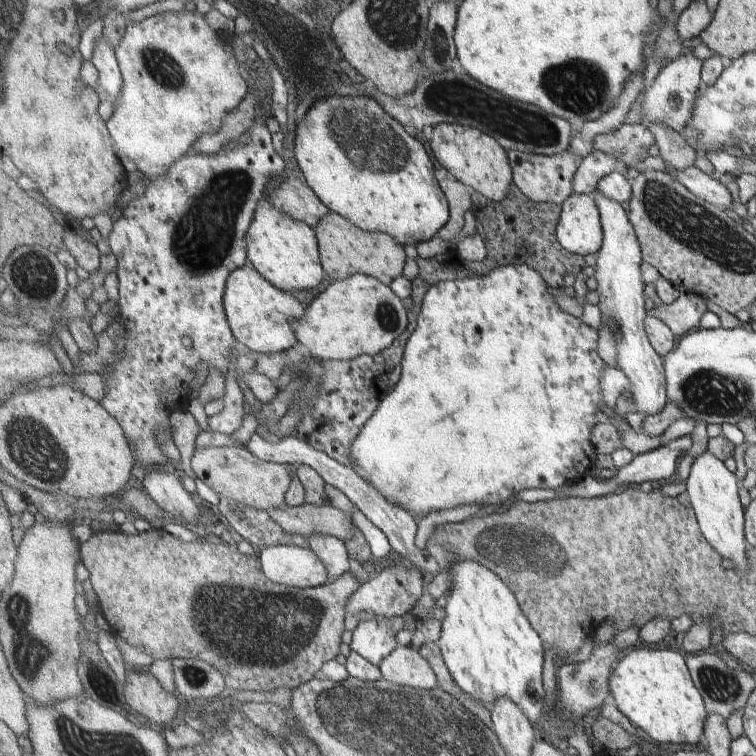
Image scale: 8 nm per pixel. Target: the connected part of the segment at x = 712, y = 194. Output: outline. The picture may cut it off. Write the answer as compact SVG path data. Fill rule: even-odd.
M660 158L656 159L655 165L660 167L665 173L669 173L673 178L681 181L693 194L713 203L718 207L731 208L733 196L727 186L723 186L719 180L711 178L703 170L699 170L694 165L686 169L673 169L671 166L663 164Z

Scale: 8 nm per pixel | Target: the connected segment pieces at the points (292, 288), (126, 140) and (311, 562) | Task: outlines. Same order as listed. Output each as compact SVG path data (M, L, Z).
M272 204L259 205L248 232L248 259L255 268L281 290L293 293L297 290L317 288L325 280L320 244L316 230L307 223L277 210Z
M185 7L180 12L165 12L147 17L143 21L139 21L133 25L129 25L126 33L121 37L121 42L115 46L115 58L119 62L119 70L122 72L124 78L124 91L120 94L120 103L116 104L113 116L109 118L107 130L109 130L109 137L114 141L117 149L117 156L123 152L126 156L131 158L139 170L143 174L155 177L163 177L170 170L171 167L179 162L181 159L188 157L195 152L195 146L198 139L204 135L215 135L219 133L224 124L224 120L230 113L236 111L240 104L244 102L244 98L248 95L248 82L243 80L241 70L239 70L239 62L233 57L233 54L224 48L224 44L228 43L229 37L221 31L215 31L211 28L205 11L202 9L195 9L194 7Z
M273 545L259 555L265 574L279 584L311 588L329 581L328 568L312 547Z

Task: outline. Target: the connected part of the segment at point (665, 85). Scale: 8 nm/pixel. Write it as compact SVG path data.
M691 49L686 55L681 55L676 61L663 66L654 83L645 90L643 97L643 112L641 124L650 128L651 123L665 123L673 130L683 134L686 126L693 120L697 94L702 79L703 59L697 56L697 50Z

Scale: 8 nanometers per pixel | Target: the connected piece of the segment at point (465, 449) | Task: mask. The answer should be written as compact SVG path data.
M527 264L501 266L485 276L441 281L433 285L425 295L417 328L407 343L401 366L399 381L381 401L380 407L369 418L361 434L352 444L353 468L373 483L392 503L405 507L416 518L434 510L447 510L473 503L479 503L481 506L499 504L527 488L556 489L589 476L595 456L598 454L591 435L599 424L595 416L603 406L601 376L608 366L599 356L599 332L581 322L578 316L563 309L549 290L549 283L545 277Z

